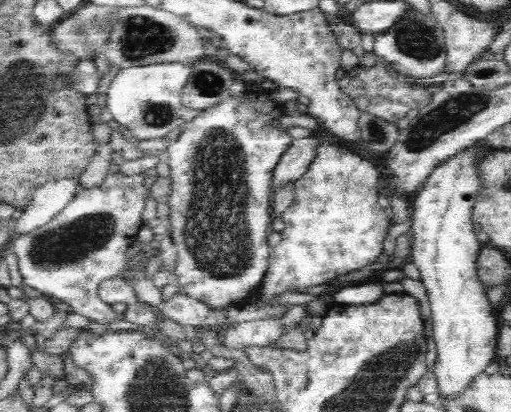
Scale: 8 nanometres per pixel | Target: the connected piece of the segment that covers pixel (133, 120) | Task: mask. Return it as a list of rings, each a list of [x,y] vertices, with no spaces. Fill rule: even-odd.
[[[179,62],[133,65],[120,69],[106,90],[107,110],[113,114],[113,120],[127,128],[135,139],[163,139],[202,113],[186,108],[182,103],[182,90],[191,71],[191,66]]]

